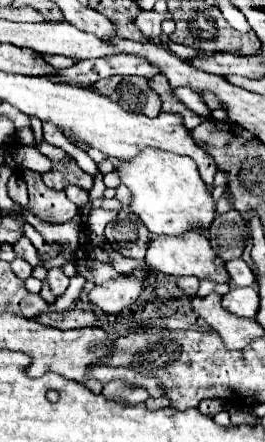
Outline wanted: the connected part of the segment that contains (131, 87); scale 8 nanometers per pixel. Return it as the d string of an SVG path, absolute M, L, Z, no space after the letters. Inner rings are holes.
M127 76L127 78L107 78L95 84L107 96L119 96L119 104L131 112L141 112L147 116L157 116L161 110L161 98L149 88L143 76Z

